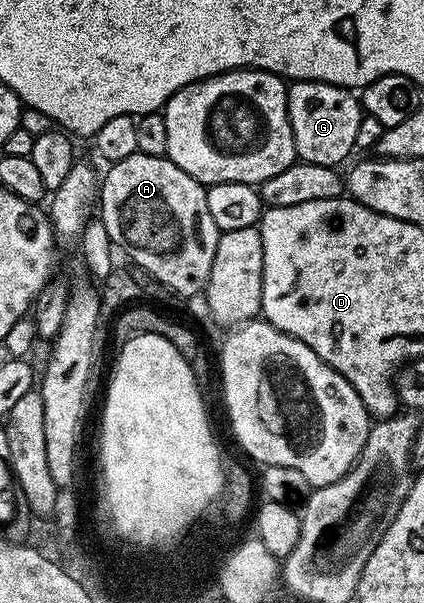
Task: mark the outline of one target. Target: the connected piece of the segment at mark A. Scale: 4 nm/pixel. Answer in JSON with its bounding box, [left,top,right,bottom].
[97,152,220,297]

